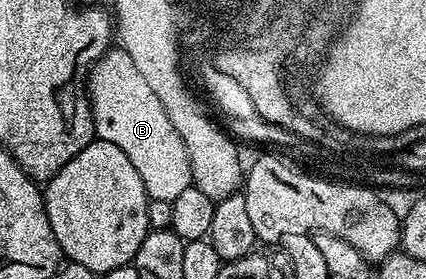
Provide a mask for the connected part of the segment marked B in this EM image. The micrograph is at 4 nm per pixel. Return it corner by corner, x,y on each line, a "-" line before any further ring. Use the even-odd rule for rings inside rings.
114,48
101,62
97,62
88,75
90,107
94,117
94,133
101,141
116,144
136,167
145,192
151,201
173,202
184,188
192,185
190,161
184,140
176,132
164,104
156,100
156,92
148,88
144,76
132,64
132,56
121,48

